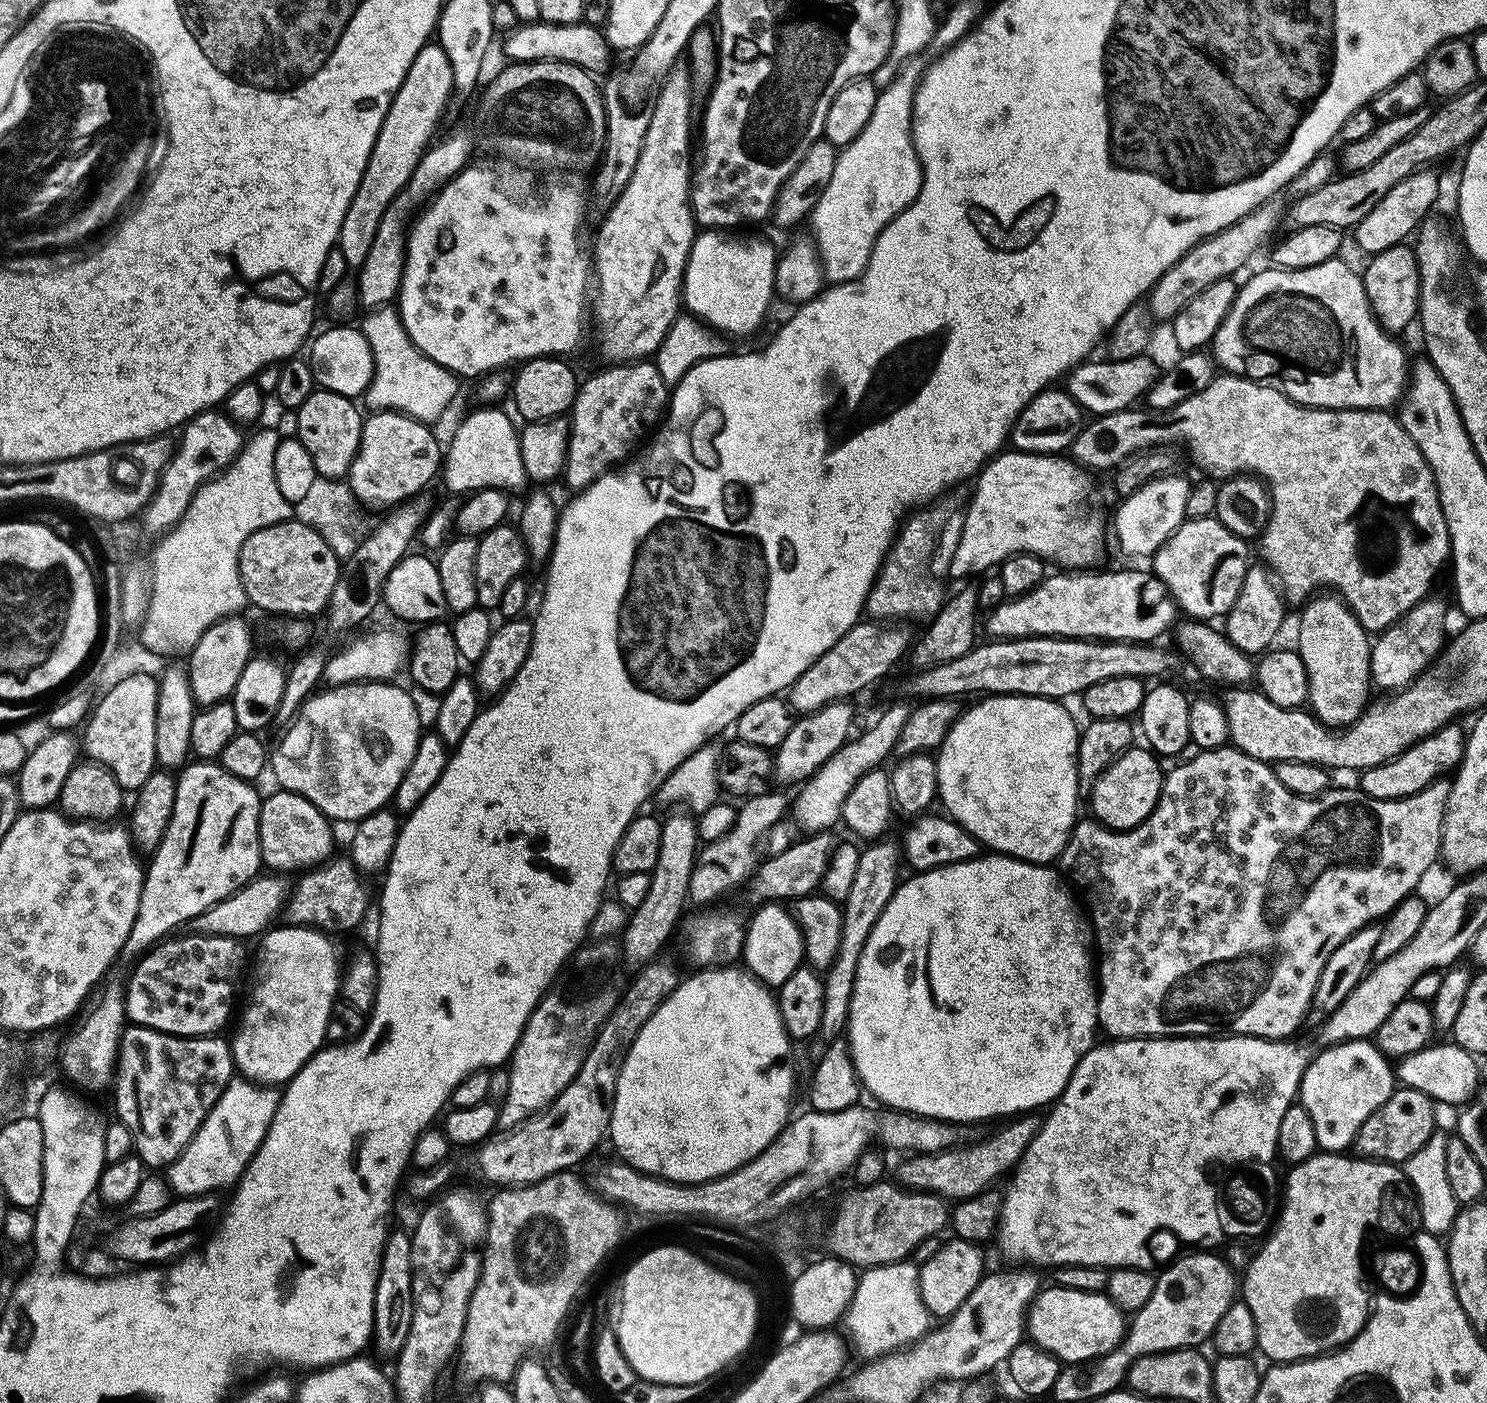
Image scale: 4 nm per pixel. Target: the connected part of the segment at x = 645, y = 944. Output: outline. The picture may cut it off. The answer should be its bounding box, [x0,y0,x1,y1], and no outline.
[622,810,702,970]

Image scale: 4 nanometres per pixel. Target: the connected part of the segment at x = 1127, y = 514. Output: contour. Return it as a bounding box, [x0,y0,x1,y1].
[1116,474,1192,557]

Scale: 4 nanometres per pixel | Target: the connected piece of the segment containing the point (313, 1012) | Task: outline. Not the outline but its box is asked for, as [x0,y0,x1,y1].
[230,927,342,1086]

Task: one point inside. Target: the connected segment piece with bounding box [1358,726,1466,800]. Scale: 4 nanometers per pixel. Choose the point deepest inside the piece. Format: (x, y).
(1416, 769)

